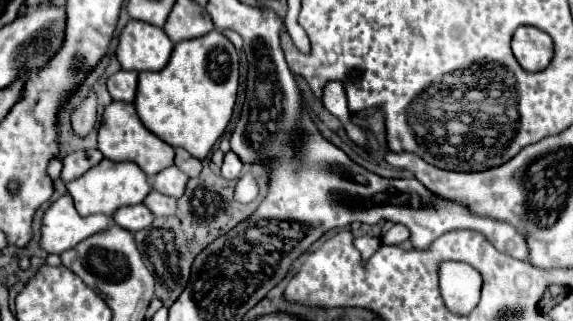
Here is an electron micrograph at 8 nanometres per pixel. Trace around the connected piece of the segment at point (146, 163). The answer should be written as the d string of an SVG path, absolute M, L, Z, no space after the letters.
M111 102L101 118L99 124L99 136L97 136L97 150L103 152L105 158L113 162L133 162L137 164L147 176L155 176L157 172L165 170L167 166L173 164L175 152L169 144L159 140L155 134L151 134L141 120L137 118L135 106L127 102Z

